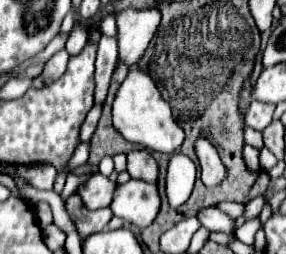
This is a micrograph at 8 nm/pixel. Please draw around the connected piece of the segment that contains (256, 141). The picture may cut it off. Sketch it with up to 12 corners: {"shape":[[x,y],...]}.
{"shape":[[250,126],[244,128],[244,142],[262,148],[262,134],[252,130]]}

